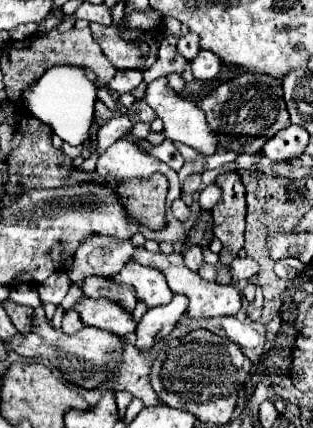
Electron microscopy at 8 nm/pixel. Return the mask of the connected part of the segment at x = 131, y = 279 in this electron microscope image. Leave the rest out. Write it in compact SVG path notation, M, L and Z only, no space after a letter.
M129 260L123 270L115 276L109 276L111 282L115 284L127 284L135 290L135 296L139 302L143 302L147 308L155 308L155 306L163 306L169 304L173 294L167 288L165 278L161 276L159 270L155 268L147 268L141 266L135 260Z

